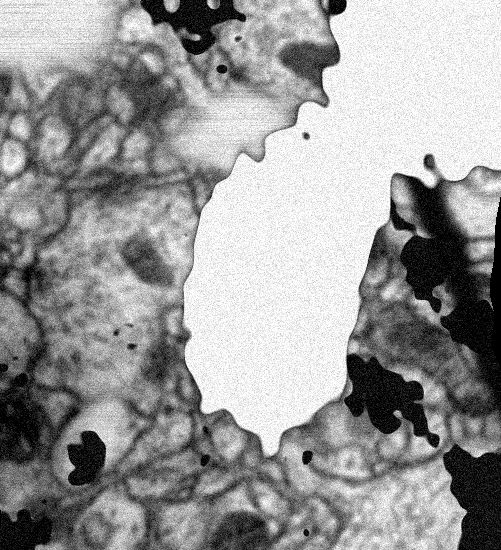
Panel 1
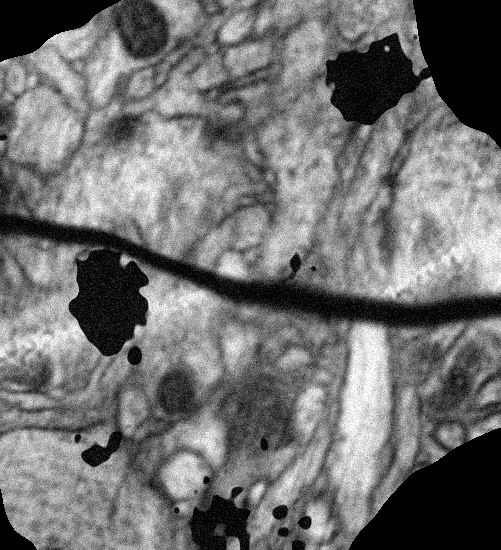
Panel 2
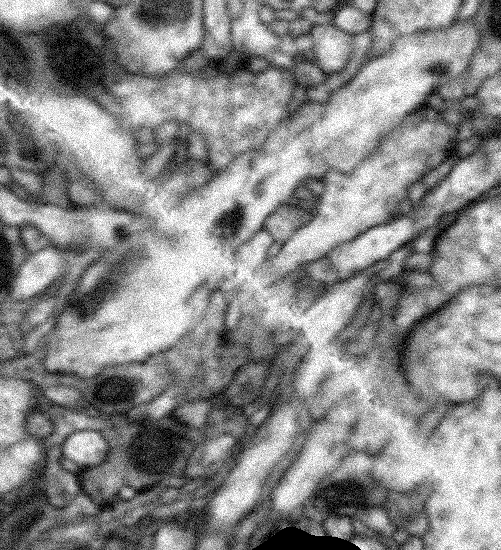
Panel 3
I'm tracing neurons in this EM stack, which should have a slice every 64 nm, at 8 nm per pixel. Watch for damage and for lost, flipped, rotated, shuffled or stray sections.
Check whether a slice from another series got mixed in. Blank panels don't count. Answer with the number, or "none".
none

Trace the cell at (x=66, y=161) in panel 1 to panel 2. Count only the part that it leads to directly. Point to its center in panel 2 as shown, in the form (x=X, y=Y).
(x=206, y=77)

